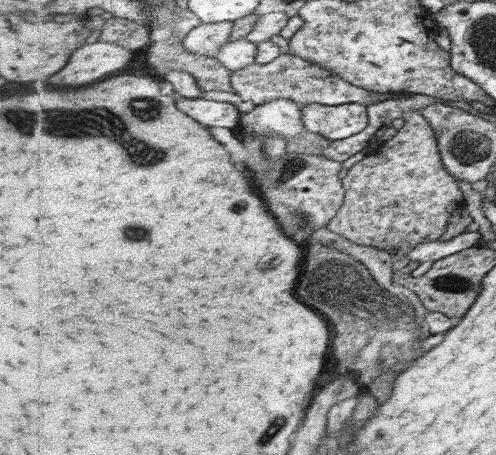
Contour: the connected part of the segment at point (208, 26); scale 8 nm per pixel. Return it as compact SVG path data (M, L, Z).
M234 21L201 23L183 38L183 47L193 54L214 56L232 38Z

